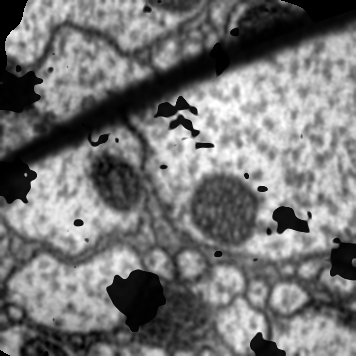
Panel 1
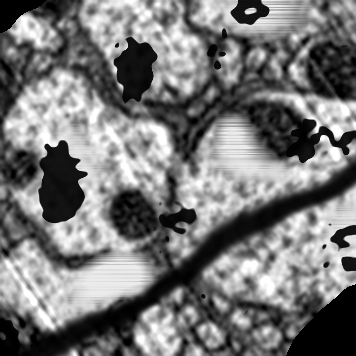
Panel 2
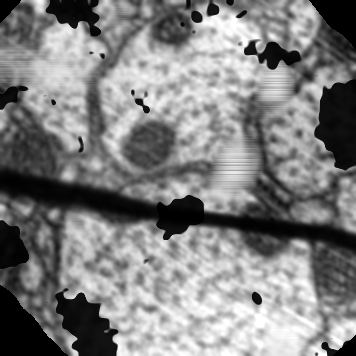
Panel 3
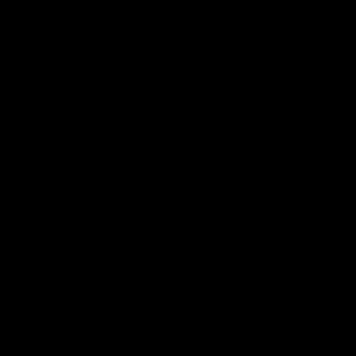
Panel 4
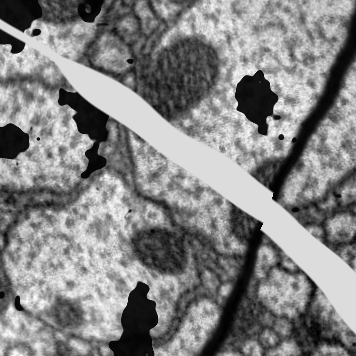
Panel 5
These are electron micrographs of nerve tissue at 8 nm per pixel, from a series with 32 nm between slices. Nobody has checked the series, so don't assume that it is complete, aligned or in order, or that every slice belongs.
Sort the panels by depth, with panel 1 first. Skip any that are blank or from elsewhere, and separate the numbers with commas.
1, 5, 2, 3

